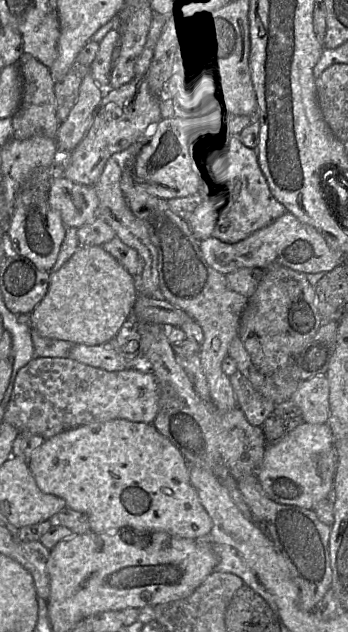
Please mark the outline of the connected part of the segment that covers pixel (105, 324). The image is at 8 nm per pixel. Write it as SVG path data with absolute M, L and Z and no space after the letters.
M82 246L59 268L51 272L44 298L29 314L30 325L42 336L74 344L99 345L113 339L132 318L138 296L134 277L102 246Z

